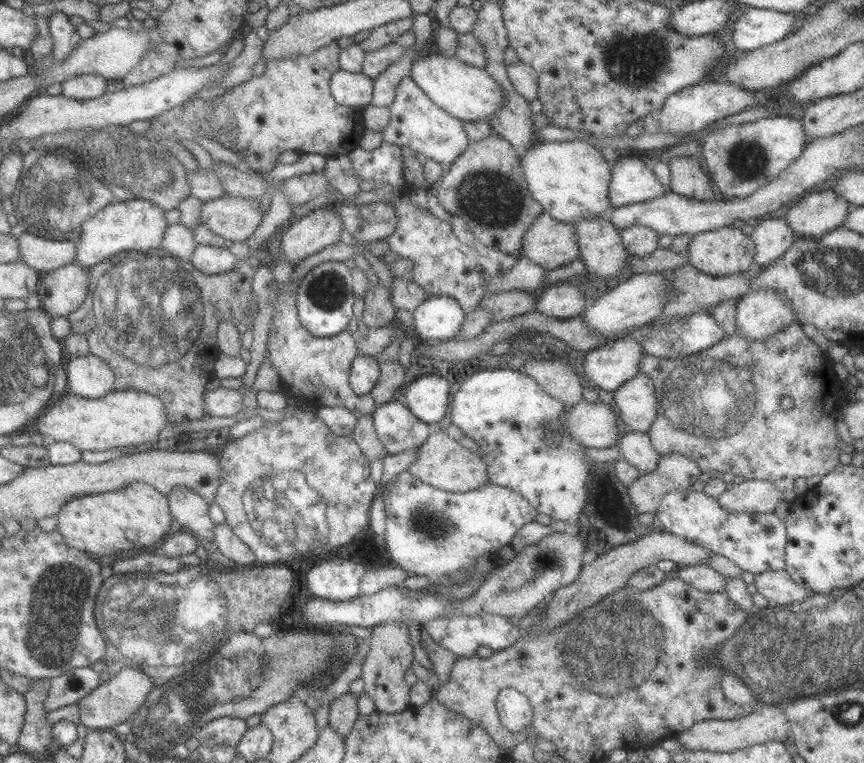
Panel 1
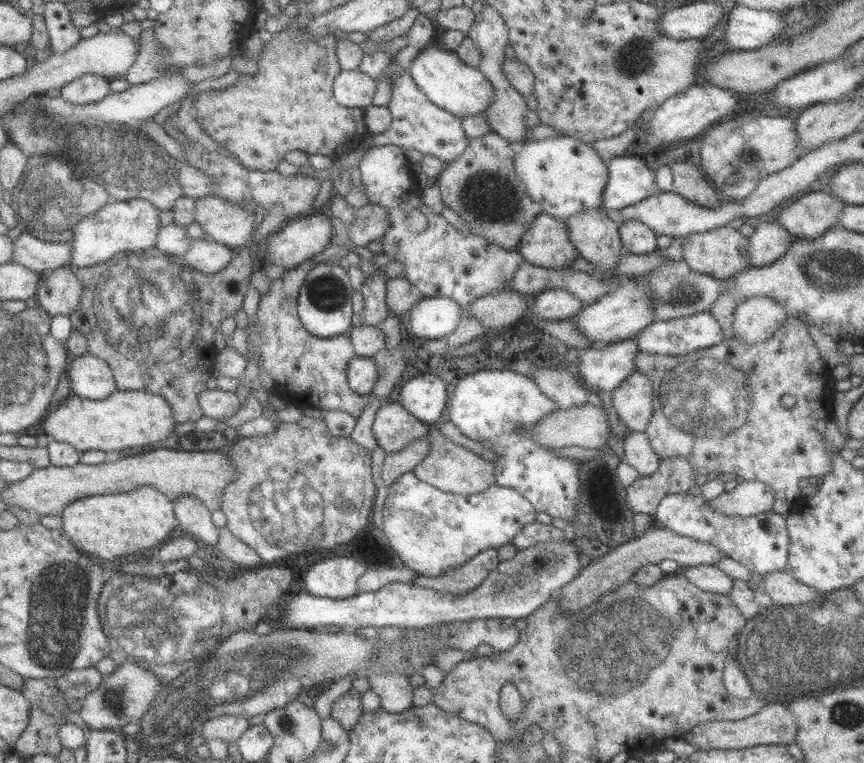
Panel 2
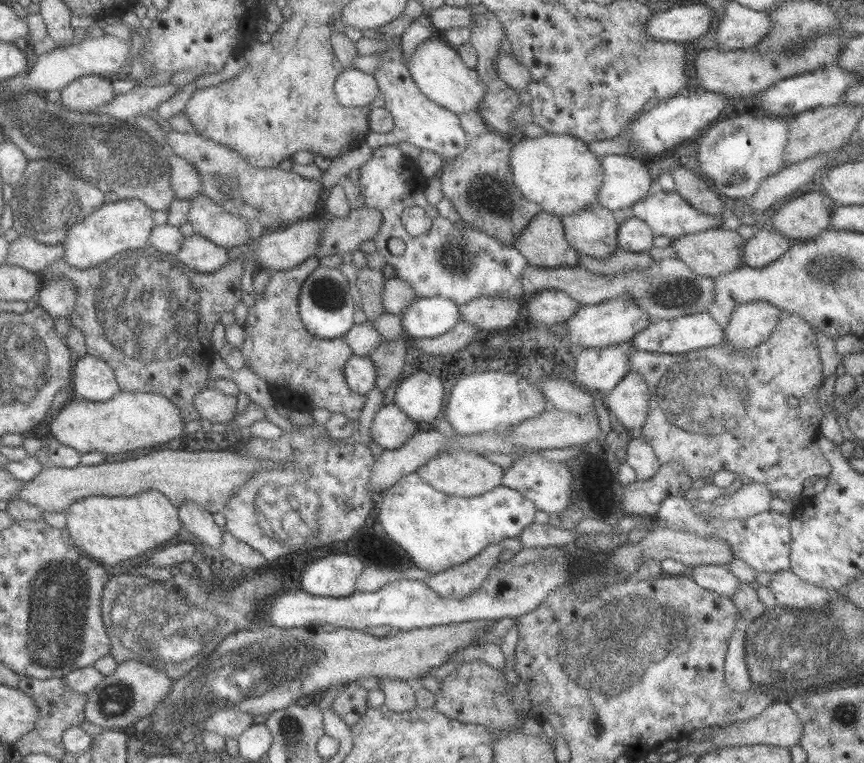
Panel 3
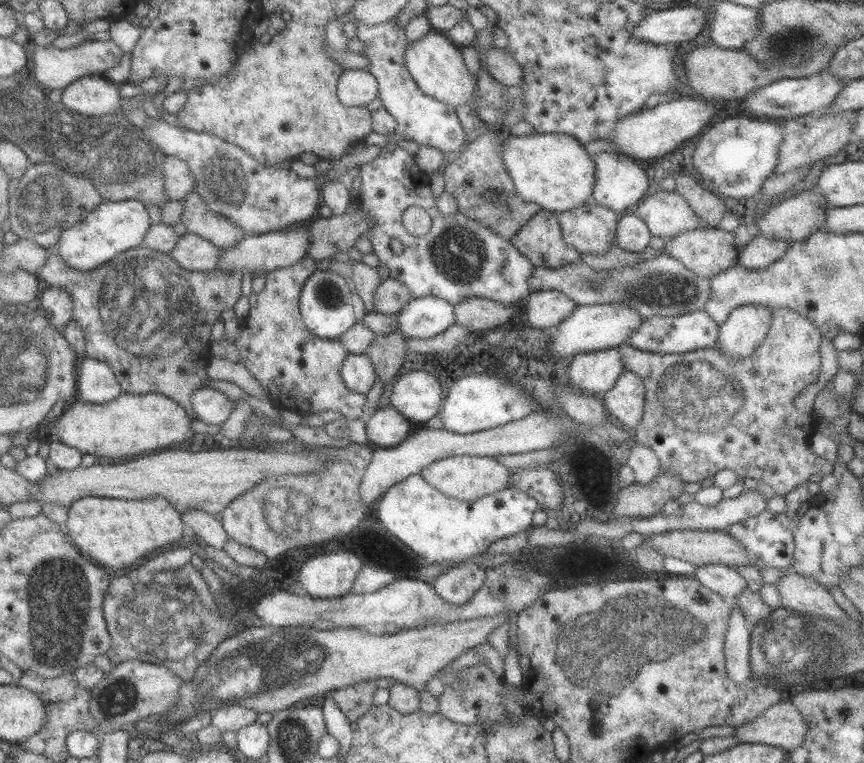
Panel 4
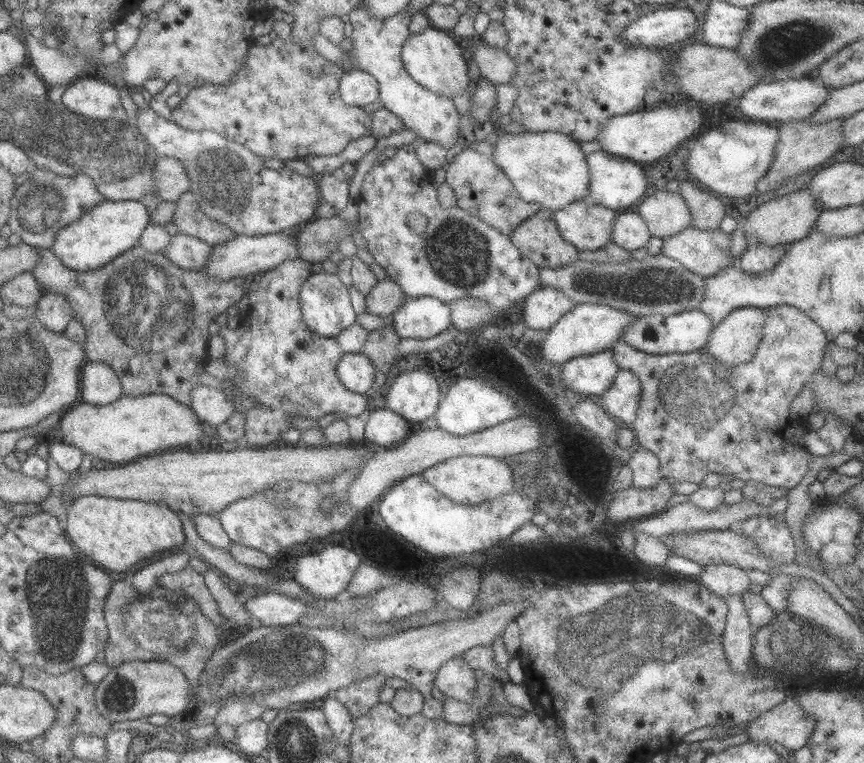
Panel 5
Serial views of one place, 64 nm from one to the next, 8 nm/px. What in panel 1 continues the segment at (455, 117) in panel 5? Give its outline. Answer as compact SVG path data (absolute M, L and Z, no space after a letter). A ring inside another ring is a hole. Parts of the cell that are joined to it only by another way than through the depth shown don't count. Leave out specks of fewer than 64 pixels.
M409 76L403 77L395 87L394 100L389 110L389 123L381 132L381 141L421 153L427 159L439 162L444 169L449 168L470 143L462 122L432 104Z

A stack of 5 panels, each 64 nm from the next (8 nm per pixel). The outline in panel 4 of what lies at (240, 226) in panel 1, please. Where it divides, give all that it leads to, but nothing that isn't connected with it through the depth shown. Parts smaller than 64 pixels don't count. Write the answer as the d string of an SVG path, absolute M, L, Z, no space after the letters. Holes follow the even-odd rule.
M193 190L181 200L183 211L179 223L185 226L188 233L195 234L219 248L230 248L236 244L245 232L237 228L229 218L207 210L207 204Z

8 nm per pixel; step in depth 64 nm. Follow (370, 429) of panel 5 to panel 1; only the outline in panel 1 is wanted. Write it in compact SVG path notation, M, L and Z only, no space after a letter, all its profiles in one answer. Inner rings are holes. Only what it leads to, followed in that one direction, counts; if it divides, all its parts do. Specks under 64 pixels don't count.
M394 400L376 406L372 423L377 438L389 454L417 448L435 428L415 418L405 404Z

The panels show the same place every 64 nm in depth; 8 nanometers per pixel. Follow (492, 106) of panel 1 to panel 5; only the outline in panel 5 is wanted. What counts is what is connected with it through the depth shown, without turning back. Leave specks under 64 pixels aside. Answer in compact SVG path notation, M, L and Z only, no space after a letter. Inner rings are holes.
M427 26L419 33L411 33L401 47L401 62L407 74L419 86L450 100L455 93L463 91L469 84L474 84L467 76L463 46L453 39L448 30Z

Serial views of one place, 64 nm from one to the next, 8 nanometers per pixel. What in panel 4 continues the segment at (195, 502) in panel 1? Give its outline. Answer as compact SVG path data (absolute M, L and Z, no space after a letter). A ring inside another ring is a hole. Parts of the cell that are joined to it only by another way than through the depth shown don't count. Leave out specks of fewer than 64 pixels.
M189 508L181 512L180 516L188 532L194 532L195 536L206 545L216 549L222 549L225 546L228 536L222 524L212 514L197 510L197 508Z

